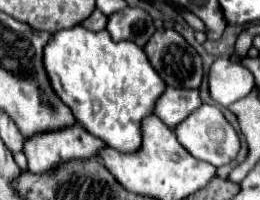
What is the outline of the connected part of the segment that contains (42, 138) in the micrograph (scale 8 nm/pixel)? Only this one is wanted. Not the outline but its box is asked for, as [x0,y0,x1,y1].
[22,123,104,173]

